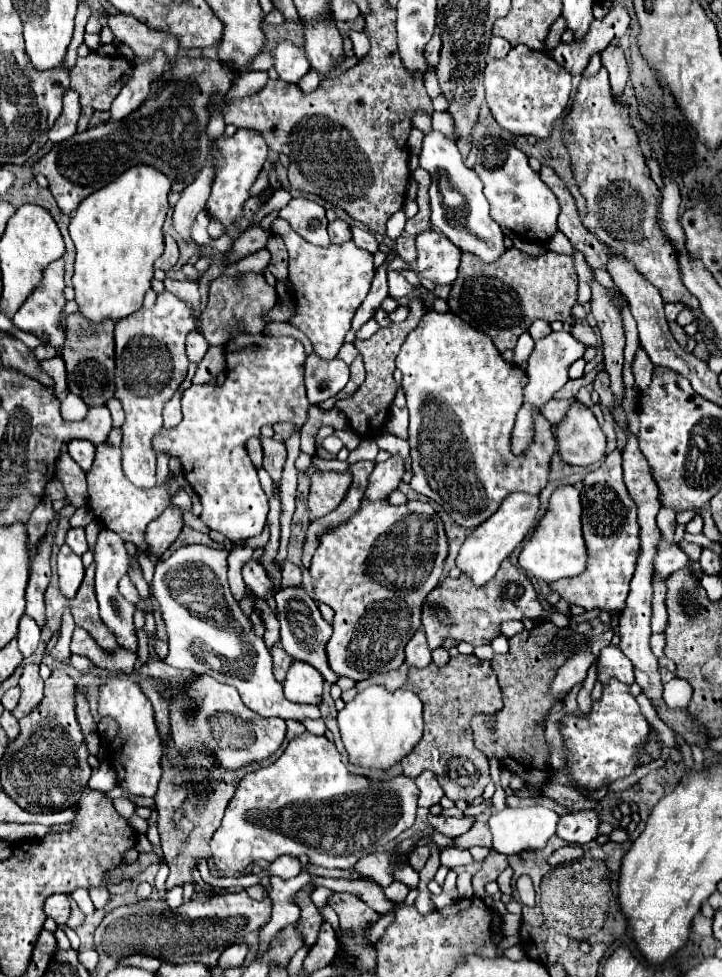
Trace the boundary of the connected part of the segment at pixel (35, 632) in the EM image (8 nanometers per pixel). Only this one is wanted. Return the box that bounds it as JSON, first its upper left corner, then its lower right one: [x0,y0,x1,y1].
[17,615,41,657]

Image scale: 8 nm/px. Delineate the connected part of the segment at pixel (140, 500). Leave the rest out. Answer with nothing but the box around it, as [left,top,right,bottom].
[85,443,169,549]

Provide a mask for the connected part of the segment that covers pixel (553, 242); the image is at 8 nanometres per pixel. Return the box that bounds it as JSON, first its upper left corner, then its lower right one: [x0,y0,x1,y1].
[549,231,575,255]

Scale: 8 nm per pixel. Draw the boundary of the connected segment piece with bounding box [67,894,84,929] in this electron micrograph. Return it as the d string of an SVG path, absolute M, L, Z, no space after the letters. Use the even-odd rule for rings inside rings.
M68 894L67 896L71 902L71 913L67 921L67 925L71 929L74 929L75 927L78 927L81 923L83 923L84 914L81 912L76 902L72 899L71 895Z

